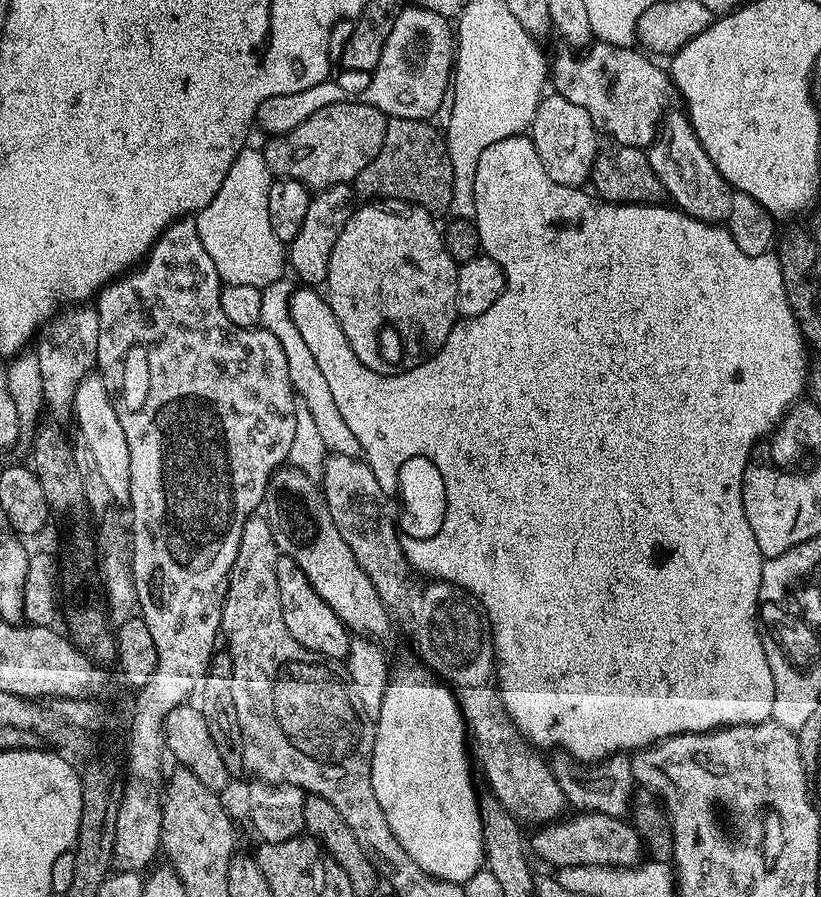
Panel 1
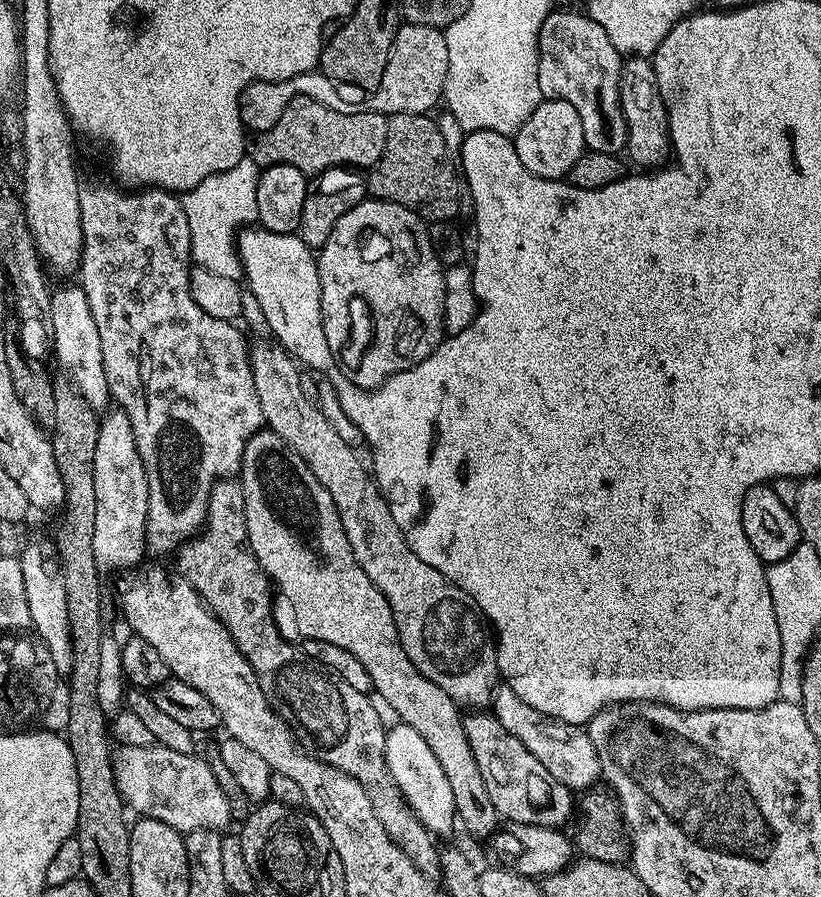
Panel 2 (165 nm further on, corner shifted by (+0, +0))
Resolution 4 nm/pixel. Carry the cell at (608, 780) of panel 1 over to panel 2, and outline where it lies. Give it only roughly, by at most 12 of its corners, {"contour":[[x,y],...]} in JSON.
{"contour":[[497,687],[490,708],[567,788],[601,779],[587,727]]}

